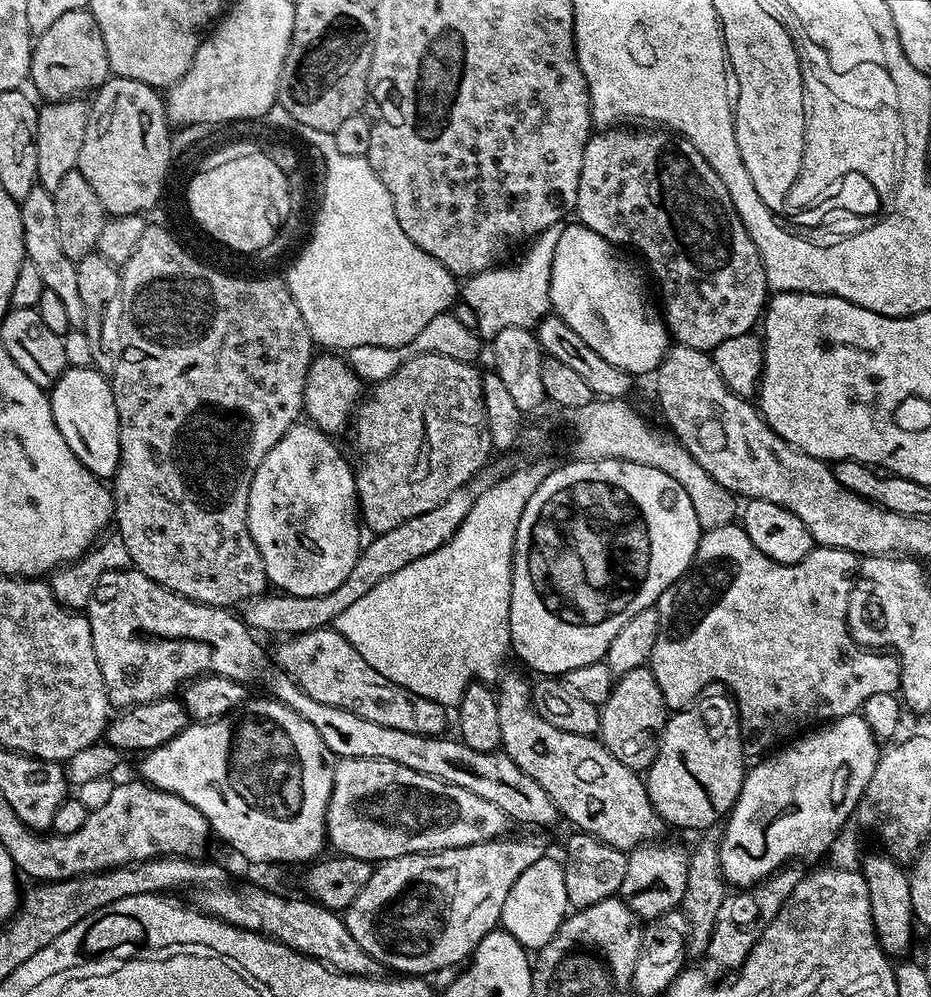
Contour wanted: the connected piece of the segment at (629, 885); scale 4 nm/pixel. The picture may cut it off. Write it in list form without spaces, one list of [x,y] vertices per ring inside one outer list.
[[[651,842],[638,845],[628,852],[626,878],[622,878],[619,899],[641,921],[658,920],[679,909],[686,894],[686,874],[688,873],[689,849],[680,844]]]

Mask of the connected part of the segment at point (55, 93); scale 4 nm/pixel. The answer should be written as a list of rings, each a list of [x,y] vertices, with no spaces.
[[[87,8],[70,10],[70,14],[62,14],[50,25],[41,36],[35,37],[32,45],[32,61],[28,71],[30,84],[36,87],[35,95],[41,96],[41,101],[75,100],[83,97],[83,92],[95,93],[110,78],[108,59],[106,58],[106,42],[102,42],[102,30],[98,30],[98,22],[94,22],[94,14]]]

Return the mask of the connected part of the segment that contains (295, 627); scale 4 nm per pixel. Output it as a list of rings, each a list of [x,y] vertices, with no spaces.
[[[465,486],[454,490],[442,506],[434,506],[434,510],[426,510],[426,514],[418,514],[398,526],[394,530],[373,535],[372,541],[361,547],[358,558],[354,562],[354,570],[338,586],[338,590],[330,590],[330,594],[318,594],[317,596],[289,596],[287,594],[265,594],[254,600],[248,601],[242,608],[242,619],[249,628],[260,632],[278,632],[280,636],[297,636],[301,632],[313,632],[319,628],[327,628],[346,610],[346,606],[352,606],[362,598],[362,594],[370,594],[378,582],[390,578],[390,574],[398,574],[402,566],[410,566],[410,562],[418,562],[418,558],[426,558],[426,554],[434,554],[455,534],[458,526],[470,514],[470,506],[476,500],[477,489]]]

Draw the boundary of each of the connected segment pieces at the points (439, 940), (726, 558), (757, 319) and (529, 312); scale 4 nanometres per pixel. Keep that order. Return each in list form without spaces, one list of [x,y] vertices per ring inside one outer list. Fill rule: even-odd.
[[[497,838],[474,846],[451,848],[441,852],[415,852],[409,856],[399,856],[393,860],[377,863],[372,869],[370,882],[366,882],[362,894],[358,894],[358,898],[354,898],[354,902],[342,913],[346,922],[346,930],[350,930],[350,934],[354,934],[354,942],[358,942],[358,946],[362,946],[362,950],[366,950],[366,954],[373,956],[385,969],[393,968],[396,971],[393,973],[396,974],[431,974],[437,972],[442,966],[463,965],[471,957],[478,942],[482,942],[482,938],[486,938],[486,934],[500,924],[500,915],[502,906],[506,902],[506,894],[510,894],[510,886],[514,886],[514,882],[518,880],[518,874],[522,874],[522,870],[526,870],[526,866],[534,866],[534,862],[538,862],[538,858],[545,855],[546,848],[543,848],[536,840],[508,839]]]
[[[733,522],[726,526],[707,529],[701,535],[696,547],[696,557],[692,560],[692,567],[676,583],[666,589],[654,605],[660,614],[660,625],[658,626],[658,638],[654,642],[650,667],[658,682],[658,690],[662,690],[662,698],[668,704],[669,709],[683,710],[689,707],[701,693],[711,689],[708,688],[711,684],[725,684],[729,688],[725,689],[735,703],[736,713],[740,715],[740,734],[744,737],[745,749],[749,753],[768,754],[777,746],[791,741],[801,730],[807,729],[817,722],[831,722],[840,719],[841,716],[859,713],[863,709],[864,703],[870,698],[874,698],[874,694],[899,693],[900,659],[895,654],[889,654],[884,650],[861,648],[848,632],[848,603],[852,593],[852,582],[856,578],[857,571],[858,557],[856,553],[847,552],[841,548],[816,546],[806,554],[806,558],[802,558],[796,564],[779,564],[766,558],[766,554],[762,554],[762,550],[758,550],[758,546],[754,546],[754,542],[750,542],[746,530],[739,523]]]
[[[613,126],[605,127],[603,130],[593,131],[588,137],[588,145],[586,146],[586,154],[582,154],[582,174],[578,174],[578,202],[574,213],[575,219],[579,223],[584,224],[590,230],[594,230],[594,234],[602,234],[602,238],[606,238],[612,244],[623,246],[629,244],[632,248],[637,248],[642,255],[648,259],[648,268],[652,271],[654,279],[660,283],[660,296],[664,299],[662,303],[662,315],[664,322],[668,326],[668,335],[676,344],[682,346],[690,346],[694,350],[702,350],[711,353],[713,348],[717,348],[720,343],[727,342],[730,338],[738,338],[738,334],[746,334],[753,331],[761,323],[762,317],[766,311],[766,305],[770,299],[770,289],[768,287],[768,279],[766,278],[766,270],[762,266],[762,258],[758,254],[758,250],[754,246],[754,242],[750,238],[750,234],[746,234],[746,226],[742,226],[742,218],[738,218],[738,210],[734,210],[734,202],[730,202],[730,190],[726,190],[726,185],[722,183],[722,178],[718,178],[718,174],[714,174],[714,166],[710,166],[710,162],[706,162],[706,158],[702,158],[702,154],[691,144],[685,136],[681,136],[671,130],[654,130],[658,132],[635,132],[632,126]]]
[[[549,230],[540,233],[531,241],[532,249],[525,254],[520,264],[514,268],[497,266],[477,276],[469,276],[462,284],[462,304],[472,311],[476,319],[474,328],[481,337],[491,338],[498,330],[506,330],[506,326],[522,326],[535,329],[536,325],[549,315],[548,283],[552,273],[552,259],[557,233]]]

